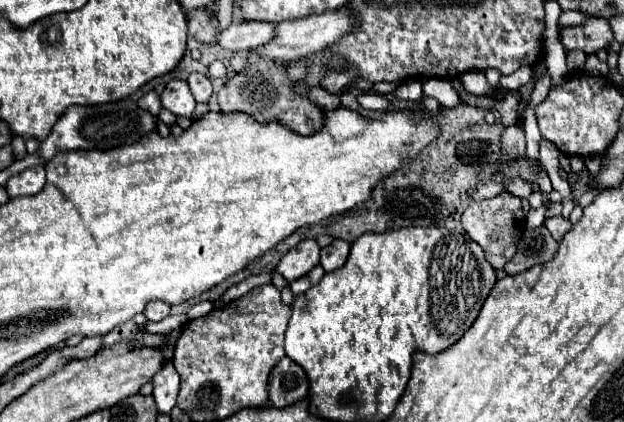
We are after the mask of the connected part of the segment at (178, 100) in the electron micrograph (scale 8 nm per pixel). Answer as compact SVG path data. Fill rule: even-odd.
M170 79L166 83L160 99L162 99L162 107L174 115L184 115L184 117L194 115L196 101L188 89L188 83L182 79Z

